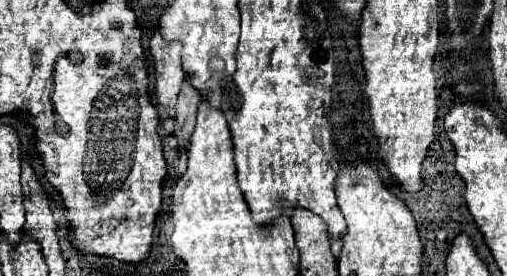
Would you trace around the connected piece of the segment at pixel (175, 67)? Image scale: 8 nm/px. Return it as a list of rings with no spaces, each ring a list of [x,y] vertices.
[[[161,28],[155,30],[151,38],[151,52],[155,58],[155,94],[163,106],[173,106],[185,80],[181,70],[181,42],[165,42],[161,38]]]

